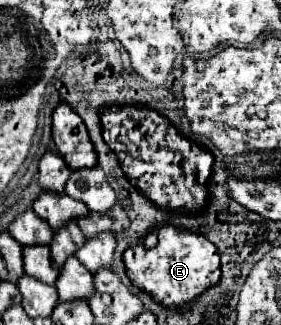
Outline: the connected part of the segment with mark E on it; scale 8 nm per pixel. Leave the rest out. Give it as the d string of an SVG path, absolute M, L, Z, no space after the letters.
M173 224L157 226L157 246L145 248L143 238L139 244L129 246L123 254L127 276L135 286L155 294L157 302L167 302L167 306L177 306L179 302L193 302L209 286L219 282L219 254L213 242L197 232L175 228Z

